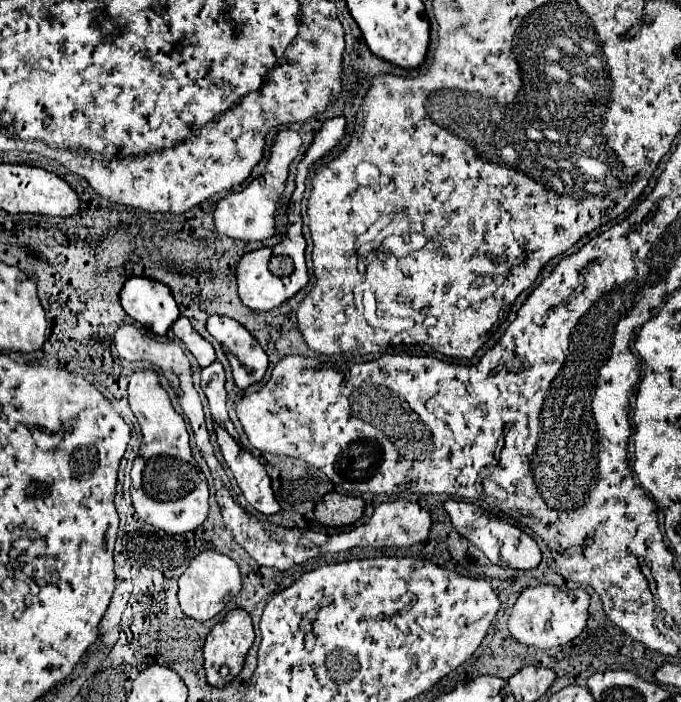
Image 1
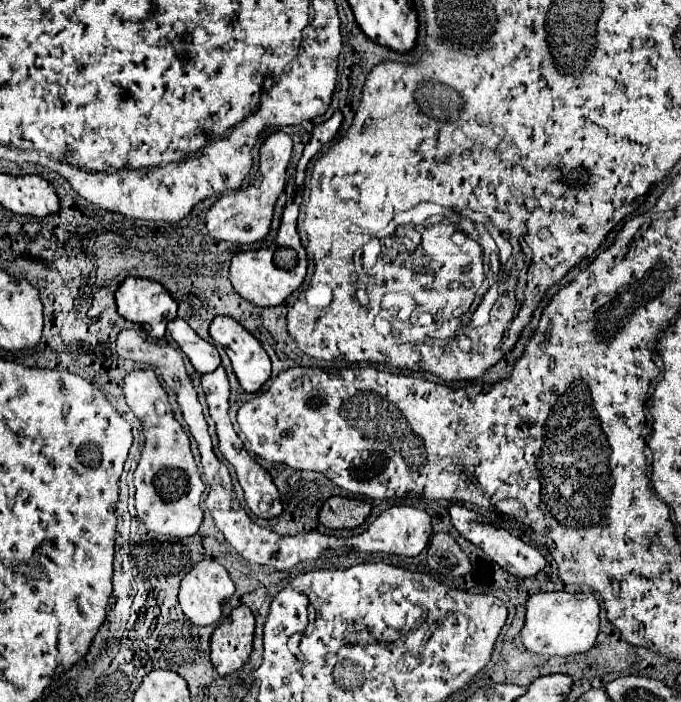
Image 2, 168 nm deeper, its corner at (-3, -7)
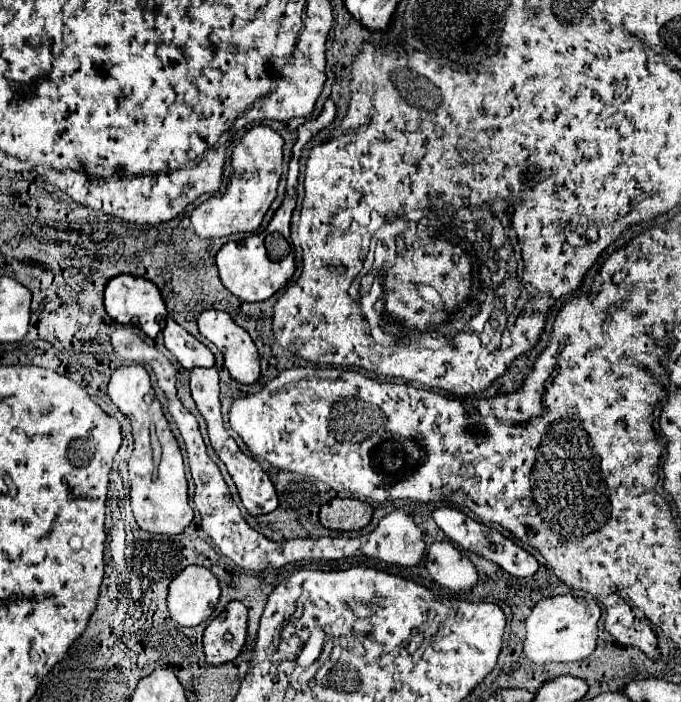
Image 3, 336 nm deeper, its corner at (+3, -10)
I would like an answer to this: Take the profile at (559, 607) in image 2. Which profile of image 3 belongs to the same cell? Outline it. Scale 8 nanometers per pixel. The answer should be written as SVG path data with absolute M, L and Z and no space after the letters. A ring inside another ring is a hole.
M560 595L560 597L546 597L540 599L534 607L530 617L526 619L526 639L524 639L524 653L530 661L542 665L552 661L582 661L596 649L598 637L598 619L602 611L594 599Z

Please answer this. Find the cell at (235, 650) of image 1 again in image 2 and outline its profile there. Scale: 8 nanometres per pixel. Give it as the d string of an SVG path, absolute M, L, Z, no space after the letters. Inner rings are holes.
M238 606L212 632L212 664L220 676L242 668L252 652L254 614L248 606Z

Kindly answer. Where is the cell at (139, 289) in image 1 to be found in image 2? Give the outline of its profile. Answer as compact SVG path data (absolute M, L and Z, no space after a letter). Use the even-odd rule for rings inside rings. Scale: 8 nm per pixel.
M126 278L116 290L116 306L118 314L134 324L140 324L152 338L162 338L166 334L166 326L176 318L176 302L168 294L162 284L144 278Z

